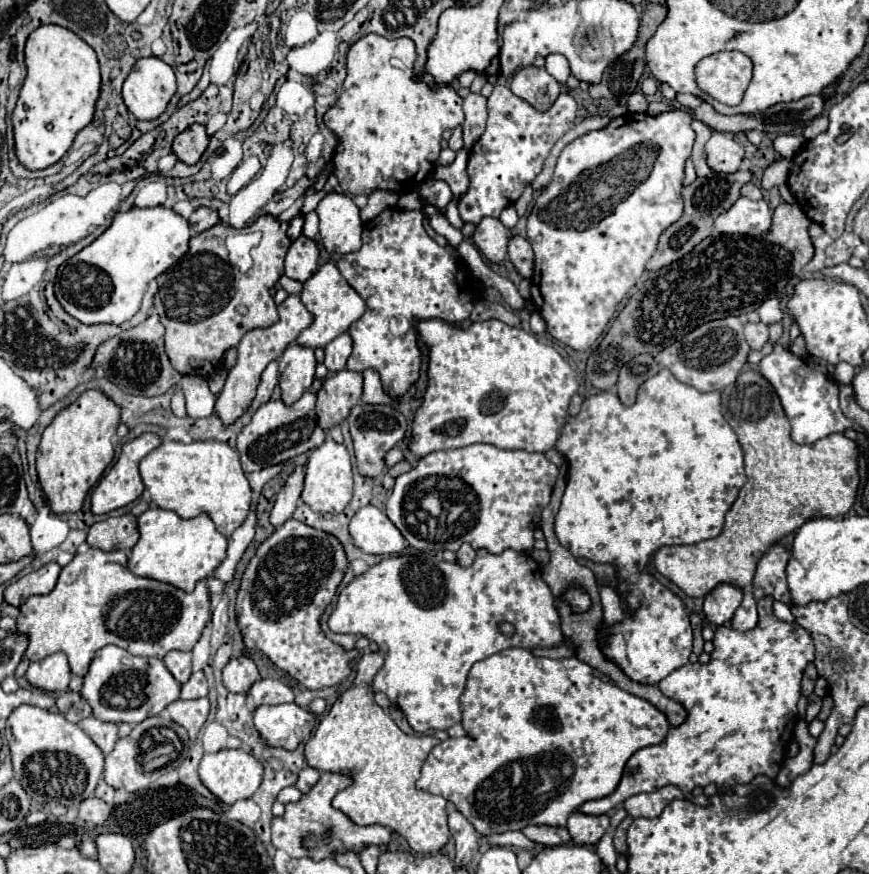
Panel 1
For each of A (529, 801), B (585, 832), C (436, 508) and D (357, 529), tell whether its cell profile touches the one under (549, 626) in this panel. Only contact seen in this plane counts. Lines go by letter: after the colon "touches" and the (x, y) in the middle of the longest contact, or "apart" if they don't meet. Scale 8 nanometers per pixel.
A: touches (479, 661)
B: apart
C: touches (503, 551)
D: touches (394, 554)

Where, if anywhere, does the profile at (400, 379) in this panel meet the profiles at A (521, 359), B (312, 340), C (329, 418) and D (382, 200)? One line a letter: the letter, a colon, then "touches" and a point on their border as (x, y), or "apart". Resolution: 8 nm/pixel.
A: touches (438, 318)
B: touches (357, 294)
C: touches (353, 370)
D: touches (379, 213)

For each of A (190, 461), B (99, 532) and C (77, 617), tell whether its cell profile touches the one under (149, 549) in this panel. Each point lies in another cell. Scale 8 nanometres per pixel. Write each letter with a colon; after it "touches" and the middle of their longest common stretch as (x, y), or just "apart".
A: touches (191, 517)
B: touches (139, 535)
C: touches (161, 580)

